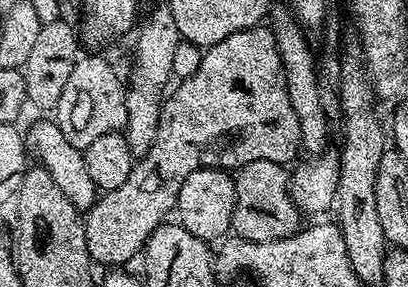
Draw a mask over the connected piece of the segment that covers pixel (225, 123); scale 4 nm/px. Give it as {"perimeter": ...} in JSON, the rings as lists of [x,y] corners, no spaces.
{"perimeter":[[[259,25],[232,33],[232,37],[224,37],[224,41],[205,48],[200,69],[192,77],[181,80],[177,86],[163,102],[152,149],[148,149],[148,153],[135,162],[132,173],[128,173],[128,181],[124,181],[120,189],[99,194],[89,211],[85,212],[86,244],[95,264],[107,263],[107,268],[114,269],[126,265],[129,259],[137,255],[139,258],[148,237],[152,237],[157,227],[167,222],[177,208],[180,185],[188,173],[201,167],[239,169],[252,161],[272,161],[286,165],[300,151],[300,121],[288,97],[286,70],[278,42],[269,26]]]}

